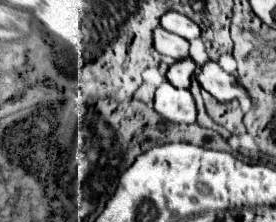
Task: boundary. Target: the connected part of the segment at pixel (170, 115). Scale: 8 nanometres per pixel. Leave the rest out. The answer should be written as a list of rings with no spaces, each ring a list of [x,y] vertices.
[[[168,80],[158,86],[154,98],[154,110],[176,124],[192,124],[196,122],[196,104],[190,90],[178,90]]]

